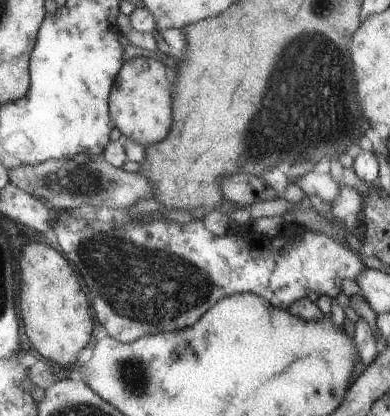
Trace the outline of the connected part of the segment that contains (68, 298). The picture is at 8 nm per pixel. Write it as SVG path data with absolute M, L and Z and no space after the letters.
M42 242L22 244L18 266L20 316L24 332L30 341L31 353L55 367L68 369L68 364L74 362L76 352L86 344L92 330L90 304L86 300L86 294L82 292L74 270L66 264L60 252Z

